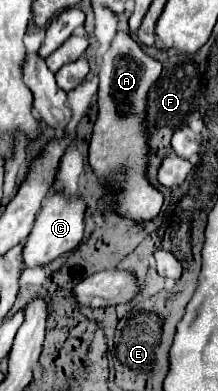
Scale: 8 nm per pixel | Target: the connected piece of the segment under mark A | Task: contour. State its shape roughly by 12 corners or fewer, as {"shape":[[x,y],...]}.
{"shape":[[116,32],[100,64],[90,142],[118,212],[152,220],[146,170],[146,92],[162,64]]}

